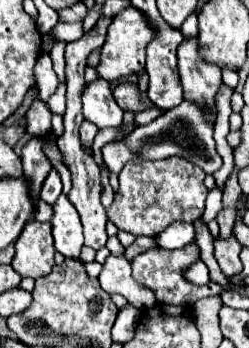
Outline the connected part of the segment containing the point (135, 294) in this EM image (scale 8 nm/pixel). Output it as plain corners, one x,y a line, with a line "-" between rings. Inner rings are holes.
109,255
107,257
103,271
99,275
99,283
107,293
119,293
139,309
149,309
151,305
157,303
153,291
139,285
131,277
131,263
127,261
125,255

